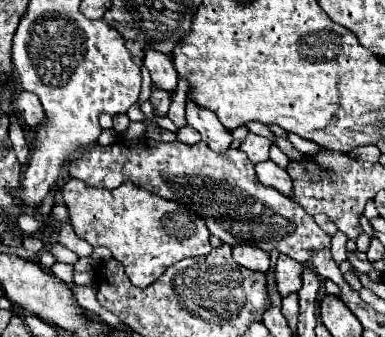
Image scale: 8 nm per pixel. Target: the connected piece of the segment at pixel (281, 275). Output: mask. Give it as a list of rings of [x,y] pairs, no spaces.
[[[280,253],[276,261],[276,285],[282,297],[298,293],[298,289],[302,287],[302,263]]]

